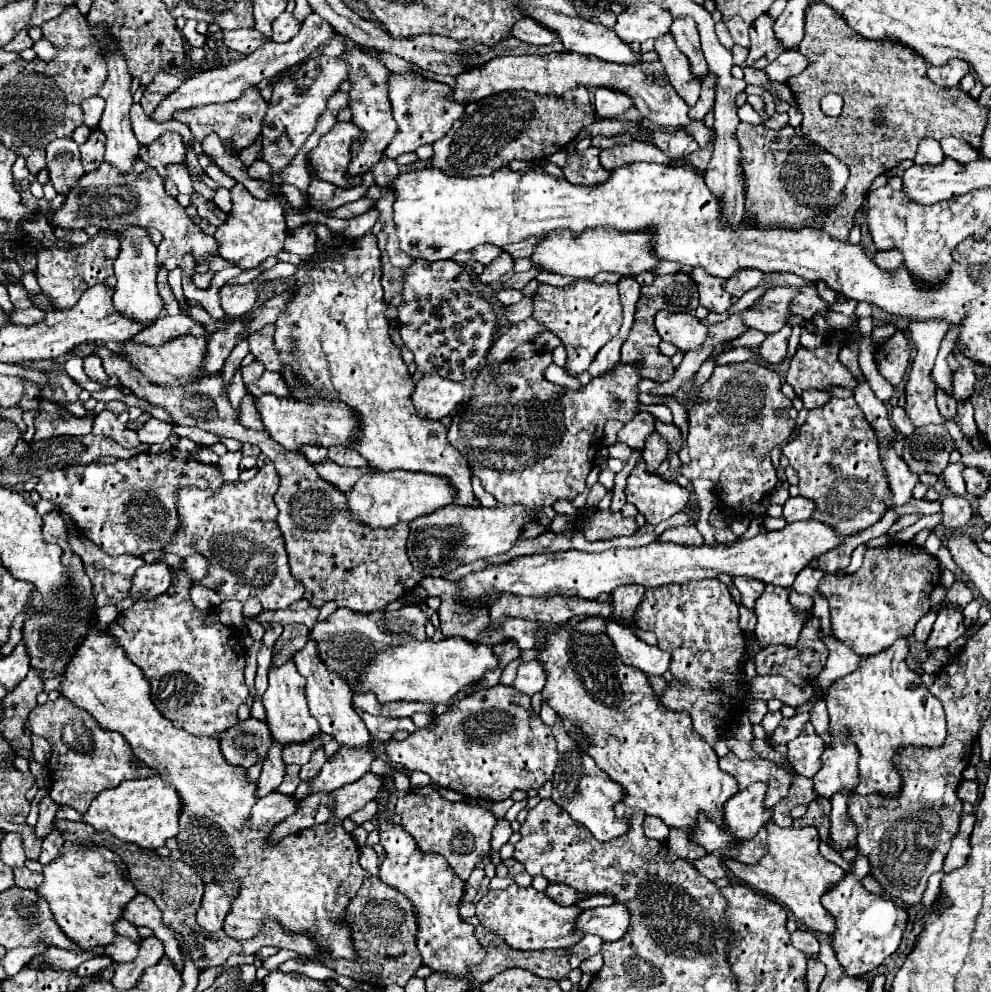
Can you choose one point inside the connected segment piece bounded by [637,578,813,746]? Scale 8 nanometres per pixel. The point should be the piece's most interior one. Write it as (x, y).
(698, 622)

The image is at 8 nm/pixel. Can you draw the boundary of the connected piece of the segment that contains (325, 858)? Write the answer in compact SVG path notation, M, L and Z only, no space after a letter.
M97 618L91 620L87 636L75 648L75 654L71 656L61 676L63 678L59 692L63 698L77 704L79 708L85 708L99 724L103 724L105 730L121 732L125 740L131 744L133 754L149 768L155 768L159 772L159 778L177 790L183 802L179 814L179 834L175 836L177 848L183 854L181 862L195 868L205 884L235 882L239 886L239 894L233 898L231 910L225 918L223 930L227 936L235 940L255 938L261 932L263 920L273 920L283 928L285 934L305 934L311 940L315 940L317 944L315 954L319 954L319 958L321 956L331 956L331 960L359 958L357 950L353 948L351 924L347 924L343 916L349 906L349 900L357 894L369 872L361 868L359 846L355 844L353 836L347 834L343 824L335 824L333 830L317 826L315 830L301 830L295 834L287 834L277 844L269 844L273 826L261 826L257 830L249 828L249 816L251 816L249 812L259 798L257 798L257 784L249 782L247 770L231 766L225 760L219 748L219 740L215 736L195 736L183 732L181 728L175 728L171 720L167 720L155 708L155 704L151 704L151 688L147 676L127 658L125 650L117 646L115 636L97 626Z

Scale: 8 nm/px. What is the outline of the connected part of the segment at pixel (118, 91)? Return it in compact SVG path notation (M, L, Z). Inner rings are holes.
M109 44L109 52L103 52L103 58L107 62L107 80L99 92L99 96L105 98L105 112L103 118L99 122L99 128L105 132L107 136L107 152L105 152L105 160L115 166L119 172L129 174L133 170L135 160L139 158L139 148L141 144L137 142L133 128L131 128L131 120L129 120L129 108L133 104L131 92L129 92L129 84L131 84L131 76L127 76L127 64L123 60L123 56L119 56L119 52L115 50L115 44Z

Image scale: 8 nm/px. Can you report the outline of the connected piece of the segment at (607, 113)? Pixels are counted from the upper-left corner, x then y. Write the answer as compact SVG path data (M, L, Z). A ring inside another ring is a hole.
M595 88L593 102L599 118L621 118L633 106L623 92L607 92L607 88Z

